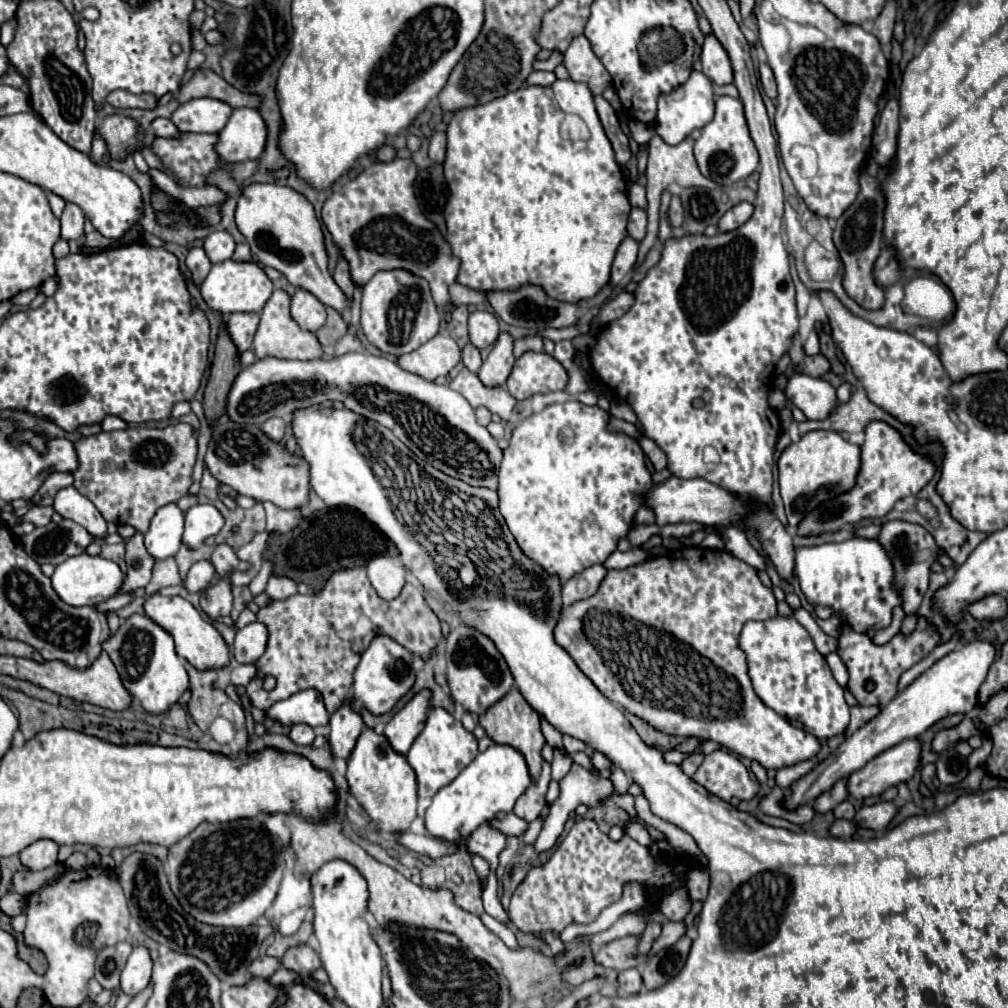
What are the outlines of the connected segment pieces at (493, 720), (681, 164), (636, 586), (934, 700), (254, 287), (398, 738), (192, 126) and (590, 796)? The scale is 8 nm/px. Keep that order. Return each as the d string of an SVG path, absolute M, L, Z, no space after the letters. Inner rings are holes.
M517 688L509 690L509 694L505 694L505 698L501 698L501 702L497 702L497 706L491 706L485 714L481 714L481 716L479 716L479 724L485 728L487 736L491 736L493 742L515 746L515 748L525 756L531 776L533 776L533 778L539 776L541 764L543 764L541 750L543 750L543 746L545 746L545 736L543 736L543 732L541 732L539 714L527 704L527 700L521 696L521 692L519 692Z
M653 136L649 142L649 162L647 162L647 216L649 216L649 224L647 224L647 236L643 238L643 242L639 244L639 258L637 258L637 266L645 260L647 252L653 248L653 244L657 242L657 234L659 234L659 204L661 204L661 194L669 188L669 184L677 182L683 188L715 188L715 184L711 180L707 180L705 176L701 176L695 156L693 156L693 140L685 138L681 144L677 146L667 146L659 136Z
M683 546L679 550L667 552L663 556L655 556L639 566L631 566L625 570L609 570L605 580L601 582L601 588L595 596L587 598L587 600L579 600L571 606L561 606L561 614L557 620L557 626L553 628L555 640L557 644L569 652L569 656L575 660L575 664L579 666L579 670L617 706L621 706L623 710L639 716L641 720L645 720L649 726L653 726L655 730L661 730L663 734L673 734L673 736L695 736L701 740L713 740L717 744L721 744L721 748L735 752L739 756L745 756L749 760L757 760L763 768L783 768L783 766L791 766L797 764L801 760L811 760L817 752L819 752L819 740L805 732L795 728L793 724L789 724L785 718L781 718L777 712L773 712L769 706L765 706L761 702L761 698L757 698L751 682L749 682L749 670L747 670L747 658L745 652L737 646L737 638L741 634L741 626L749 620L769 620L769 618L777 618L777 600L773 596L773 592L769 588L765 588L759 580L759 574L755 568L751 568L749 564L741 562L739 558L735 558L731 552L727 550L709 550L709 548L701 548L701 546ZM585 614L587 614L587 622L589 622L589 634L585 634Z
M973 640L965 644L961 650L953 650L941 660L937 660L927 672L923 672L913 684L909 684L903 692L899 692L881 712L861 726L855 734L845 738L845 742L837 748L835 754L817 764L809 774L797 780L785 798L787 808L797 808L813 802L821 792L829 790L839 778L847 778L851 772L863 768L871 758L903 742L905 738L917 738L927 728L931 728L937 720L949 714L967 714L977 704L977 690L989 672L989 666L995 658L995 646L989 640Z
M225 260L223 264L213 264L209 276L201 284L201 294L209 308L231 314L231 312L259 312L265 302L269 300L269 294L273 292L273 282L265 274L265 270L255 262L239 262L239 260Z
M423 688L391 718L383 732L399 754L407 754L409 746L425 726L429 710L431 710L431 690Z
M195 98L185 104L181 104L173 116L171 122L181 130L181 132L219 132L225 128L225 122L229 120L231 106L215 100L215 98Z
M575 762L569 774L559 782L559 786L561 786L561 794L551 804L541 834L535 842L535 850L539 854L551 850L557 844L557 838L561 836L571 810L575 810L579 804L599 806L607 802L607 798L613 794L611 782L607 778L599 780L595 774L591 774L589 770L585 770Z

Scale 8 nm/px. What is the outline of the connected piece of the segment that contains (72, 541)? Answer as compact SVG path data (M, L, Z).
M73 520L49 522L47 526L39 526L33 532L21 536L23 550L39 564L61 564L67 558L79 556L91 542L99 544L117 544L123 538L119 534L107 534L105 538L93 538L81 524Z

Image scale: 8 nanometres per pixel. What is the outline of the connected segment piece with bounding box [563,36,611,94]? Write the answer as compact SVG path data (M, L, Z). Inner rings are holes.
M585 36L573 38L571 46L565 52L563 66L567 68L571 80L587 84L593 94L603 94L603 90L611 86L609 72L605 70L601 60L593 54L591 44Z

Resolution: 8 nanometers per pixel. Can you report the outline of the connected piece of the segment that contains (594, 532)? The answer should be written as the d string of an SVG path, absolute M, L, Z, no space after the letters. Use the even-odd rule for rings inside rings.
M577 400L549 404L517 424L509 448L503 450L497 486L499 510L523 554L537 562L547 574L557 576L561 584L589 566L603 564L617 550L617 542L627 538L635 512L641 506L637 494L653 486L639 442L625 432L611 430L609 420L611 414L607 410L585 406Z

